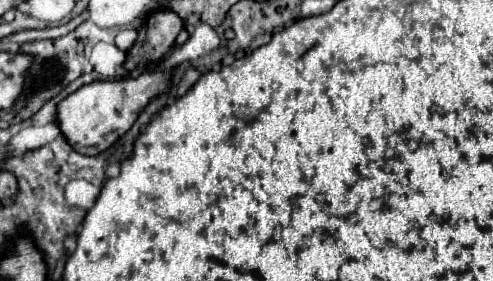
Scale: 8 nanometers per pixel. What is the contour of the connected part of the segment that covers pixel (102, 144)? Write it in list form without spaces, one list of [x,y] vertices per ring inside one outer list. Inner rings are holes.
[[[144,72],[138,78],[124,78],[114,82],[92,82],[82,86],[58,104],[56,122],[66,142],[84,156],[98,156],[106,152],[120,136],[124,136],[150,98],[170,88],[170,72]]]

